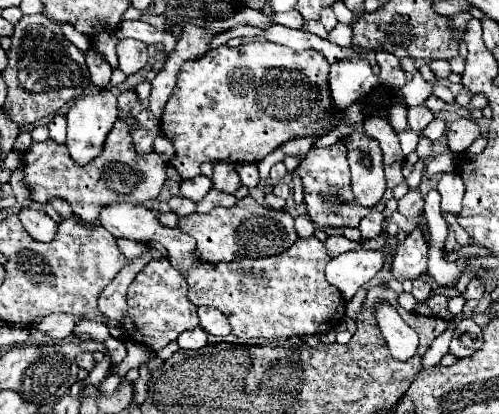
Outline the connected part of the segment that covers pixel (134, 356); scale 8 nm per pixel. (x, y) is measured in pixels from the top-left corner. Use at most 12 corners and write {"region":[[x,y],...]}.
{"region":[[130,345],[128,355],[108,375],[124,377],[130,369],[150,361],[144,349]]}

